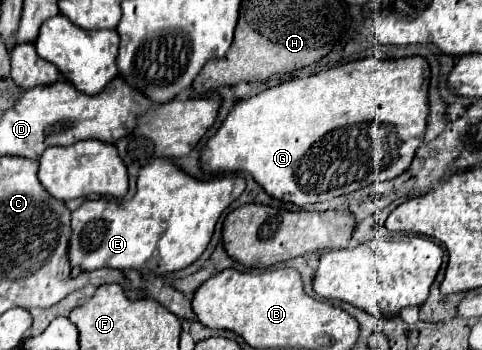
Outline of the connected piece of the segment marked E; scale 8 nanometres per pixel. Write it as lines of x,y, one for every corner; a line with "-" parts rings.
153,160
139,170
137,192
131,200
87,200
71,214
71,240
69,240
69,262
71,268
81,268
83,272
93,272
99,268
119,268
119,270
139,270
143,276
155,274
165,276
169,272
183,270
191,266
207,248
215,224
221,212
245,190
245,180
241,176
217,176
215,180
195,180
181,172
173,162

